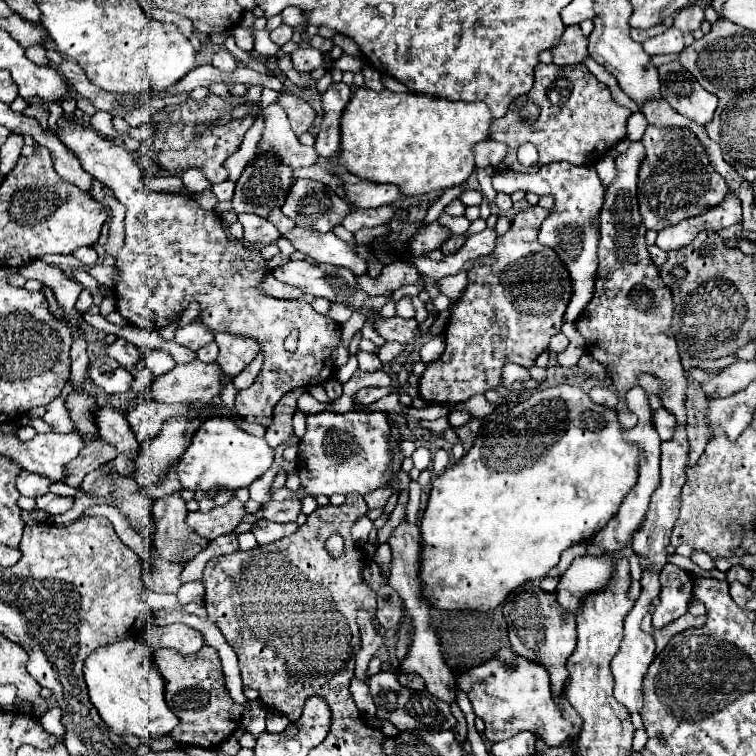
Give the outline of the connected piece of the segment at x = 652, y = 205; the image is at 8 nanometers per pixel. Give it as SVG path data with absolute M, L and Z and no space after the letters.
M648 126L642 144L646 146L646 158L640 166L638 202L646 230L660 232L666 226L700 216L722 204L728 194L728 186L710 166L704 146L694 138L694 134L690 134L690 130Z

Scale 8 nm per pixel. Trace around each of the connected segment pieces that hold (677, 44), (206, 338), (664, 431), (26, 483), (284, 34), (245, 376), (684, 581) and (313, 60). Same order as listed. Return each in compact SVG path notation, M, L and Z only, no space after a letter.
M672 26L664 34L646 40L642 46L644 46L644 52L650 56L670 54L670 52L680 52L684 48L684 38L682 38L682 32L674 30L674 26Z
M194 320L192 324L188 324L184 328L178 328L174 340L176 340L176 344L180 344L180 346L190 348L190 350L196 352L198 348L206 346L208 342L212 342L214 334L210 330L206 330L206 326L202 326L202 322Z
M660 408L660 410L652 412L652 426L656 428L660 440L670 440L676 430L676 418L668 410Z
M22 470L16 478L16 488L22 496L30 496L30 498L38 498L46 492L50 492L50 478L40 476L40 474L30 474L26 470Z
M282 24L282 26L278 26L272 34L270 34L270 38L272 38L272 42L276 44L276 46L284 46L290 38L292 38L292 28L290 26L286 26L286 24Z
M258 354L258 358L254 358L254 362L242 374L238 374L238 378L232 380L234 386L238 390L244 390L244 388L252 386L254 380L256 380L256 376L258 376L258 372L260 372L260 368L262 368L262 354Z
M666 564L660 572L660 604L652 612L652 628L660 630L688 612L694 582L674 564Z
M298 48L292 52L292 64L294 64L294 70L298 72L312 72L316 68L320 68L324 62L322 58L322 52L316 50L316 48Z

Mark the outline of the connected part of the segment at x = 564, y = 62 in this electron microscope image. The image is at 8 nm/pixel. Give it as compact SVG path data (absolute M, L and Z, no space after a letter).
M566 26L558 46L554 46L552 50L552 62L556 66L572 66L572 64L582 64L586 58L590 58L588 54L588 38L582 34L580 26Z

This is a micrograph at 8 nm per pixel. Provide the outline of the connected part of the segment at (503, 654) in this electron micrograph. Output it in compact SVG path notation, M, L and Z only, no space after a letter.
M500 648L496 656L488 662L472 666L456 676L456 684L462 692L466 692L472 702L474 714L482 718L486 732L484 736L494 744L512 738L518 732L532 732L546 746L560 746L568 738L578 738L582 728L582 718L568 704L564 692L560 694L560 702L554 700L550 690L550 676L544 666L532 662L528 658L520 658L512 648Z

